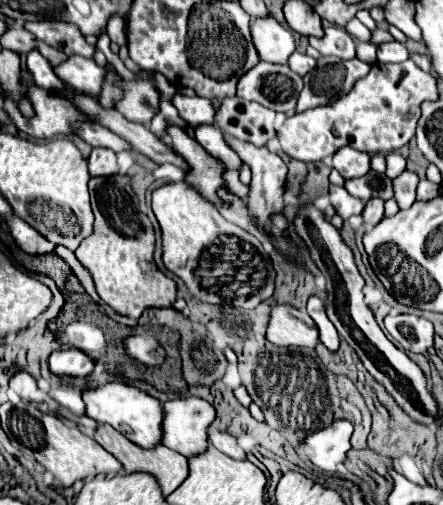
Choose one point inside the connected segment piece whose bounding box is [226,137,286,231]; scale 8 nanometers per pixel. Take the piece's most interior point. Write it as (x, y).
(265, 199)

